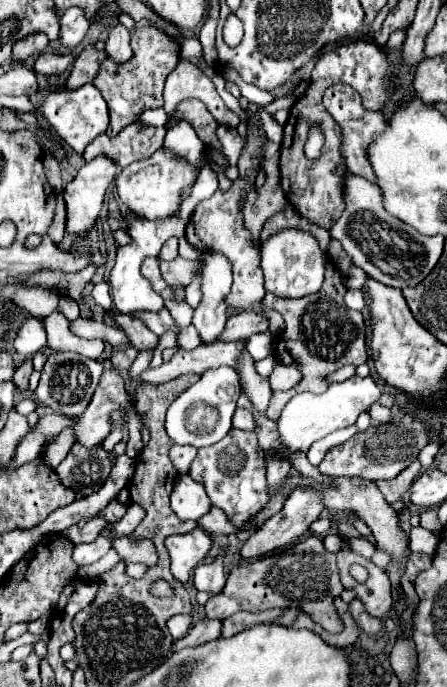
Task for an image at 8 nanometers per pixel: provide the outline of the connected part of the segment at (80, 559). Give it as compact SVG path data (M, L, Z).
M100 534L100 536L98 536L94 542L90 542L90 544L78 544L78 546L74 546L72 558L74 558L74 562L76 562L78 566L86 566L86 564L92 564L92 562L100 560L110 548L112 548L112 540Z

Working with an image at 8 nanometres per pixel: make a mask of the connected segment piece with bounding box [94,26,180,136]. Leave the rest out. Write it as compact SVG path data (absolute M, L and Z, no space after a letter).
M136 28L132 32L132 50L134 56L126 64L114 64L110 60L102 62L98 76L94 78L94 86L102 92L108 108L110 108L110 128L108 134L118 134L124 126L138 120L138 116L148 108L160 108L162 90L166 76L176 68L180 60L180 48L174 44L164 32L156 28Z

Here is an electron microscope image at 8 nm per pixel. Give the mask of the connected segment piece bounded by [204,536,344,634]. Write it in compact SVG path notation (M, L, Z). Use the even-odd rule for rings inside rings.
M308 536L284 552L252 560L246 566L234 566L222 594L208 600L204 610L206 618L226 620L240 610L262 612L268 608L300 608L322 628L336 634L342 630L342 622L334 610L334 598L340 596L342 590L336 556L324 548L320 538Z

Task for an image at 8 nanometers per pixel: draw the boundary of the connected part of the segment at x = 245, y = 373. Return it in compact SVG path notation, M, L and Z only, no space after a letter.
M244 352L244 356L240 356L240 382L244 386L244 390L248 392L248 398L252 400L252 404L256 406L258 412L266 412L272 390L268 384L268 378L262 378L256 374L254 370L254 360L248 356L248 352Z

